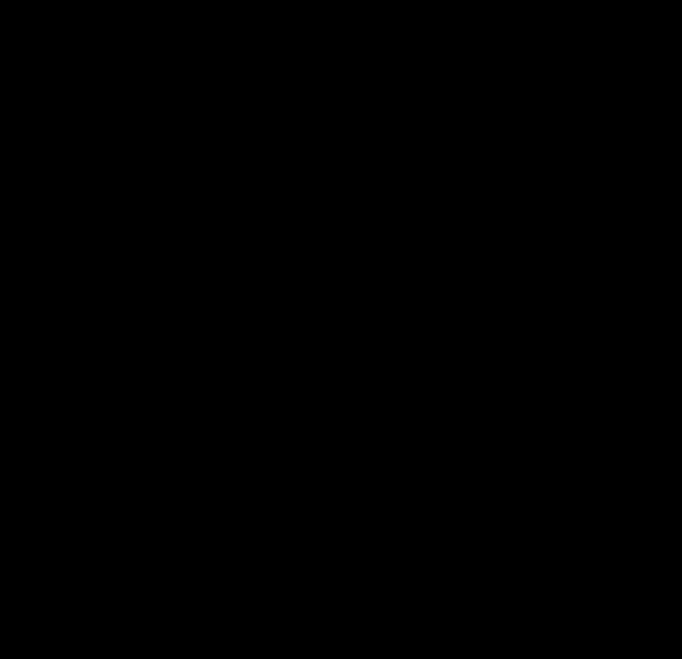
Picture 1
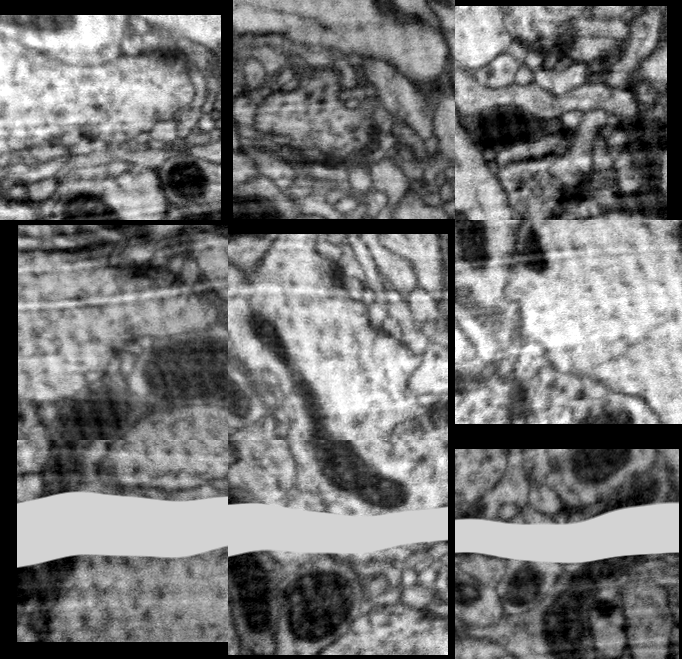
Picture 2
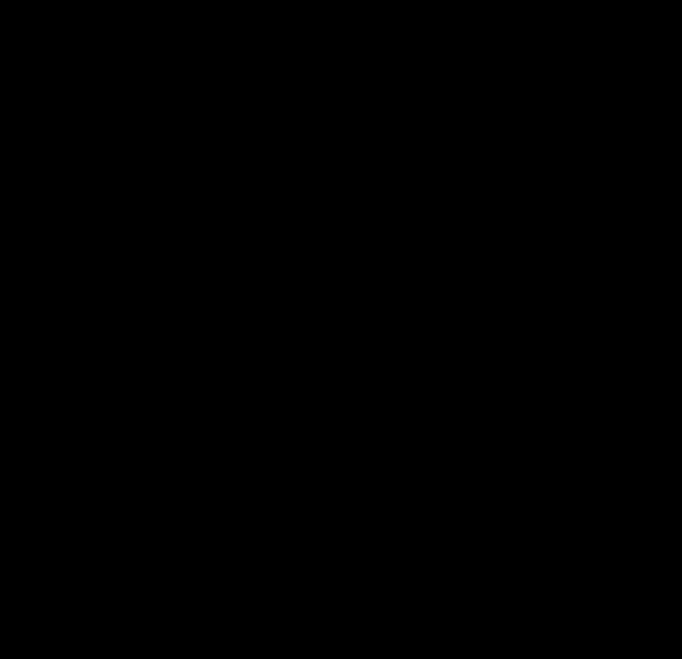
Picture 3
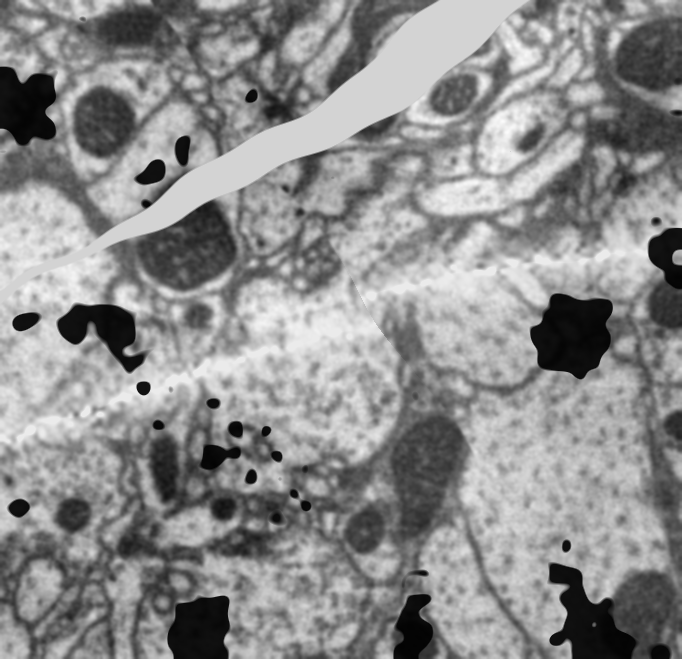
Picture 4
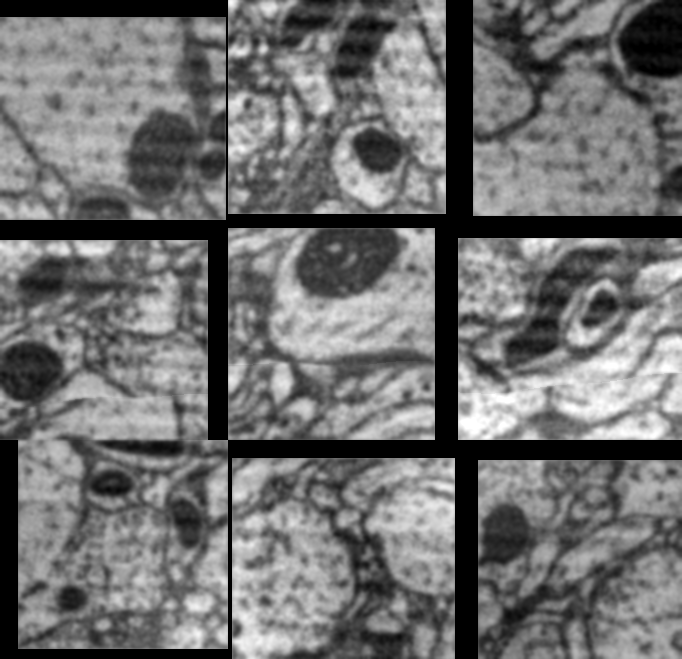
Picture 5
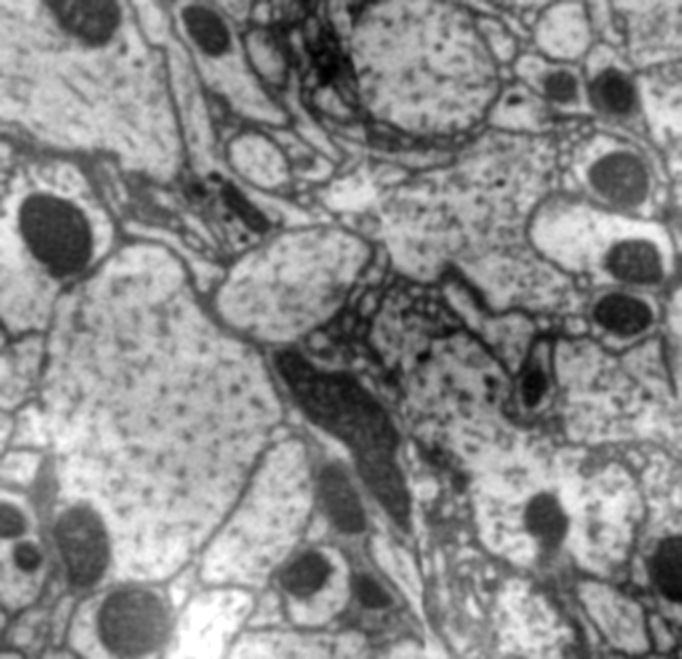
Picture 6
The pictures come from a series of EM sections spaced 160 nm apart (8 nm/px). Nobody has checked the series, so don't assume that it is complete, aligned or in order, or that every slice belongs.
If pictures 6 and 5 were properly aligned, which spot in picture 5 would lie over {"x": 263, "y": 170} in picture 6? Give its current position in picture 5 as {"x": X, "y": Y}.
{"x": 665, "y": 416}

